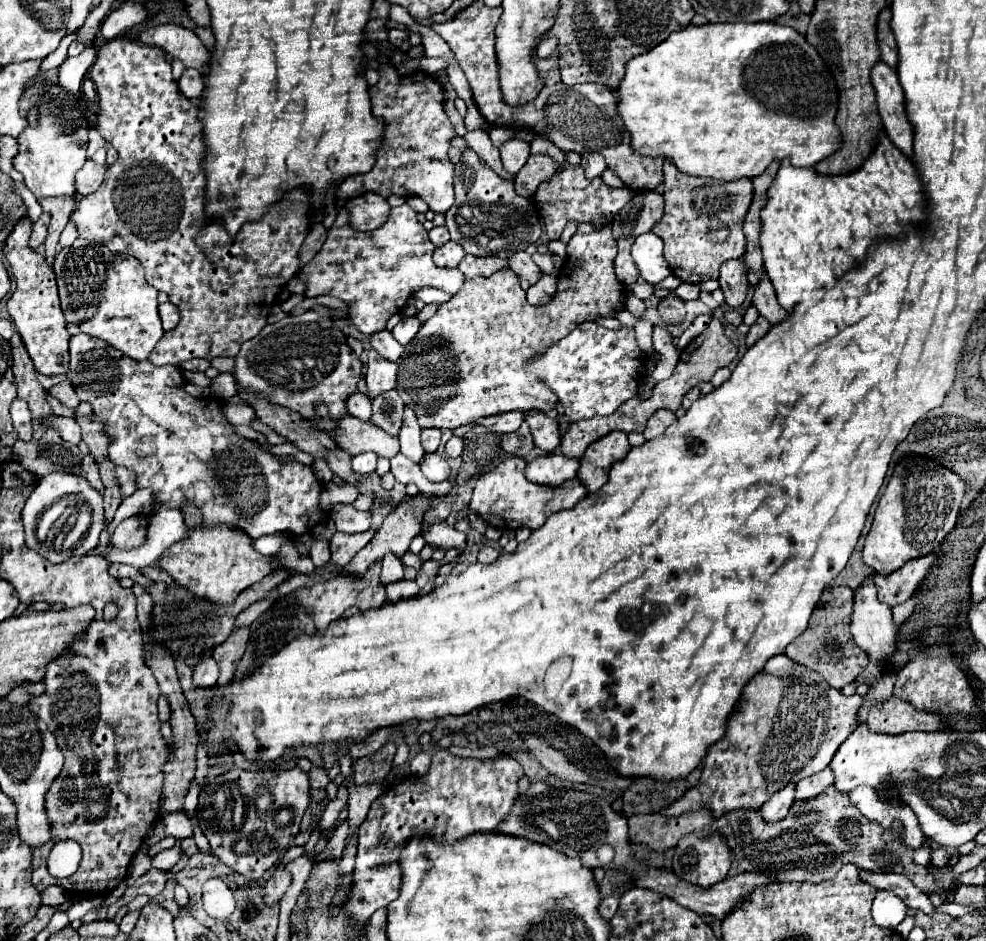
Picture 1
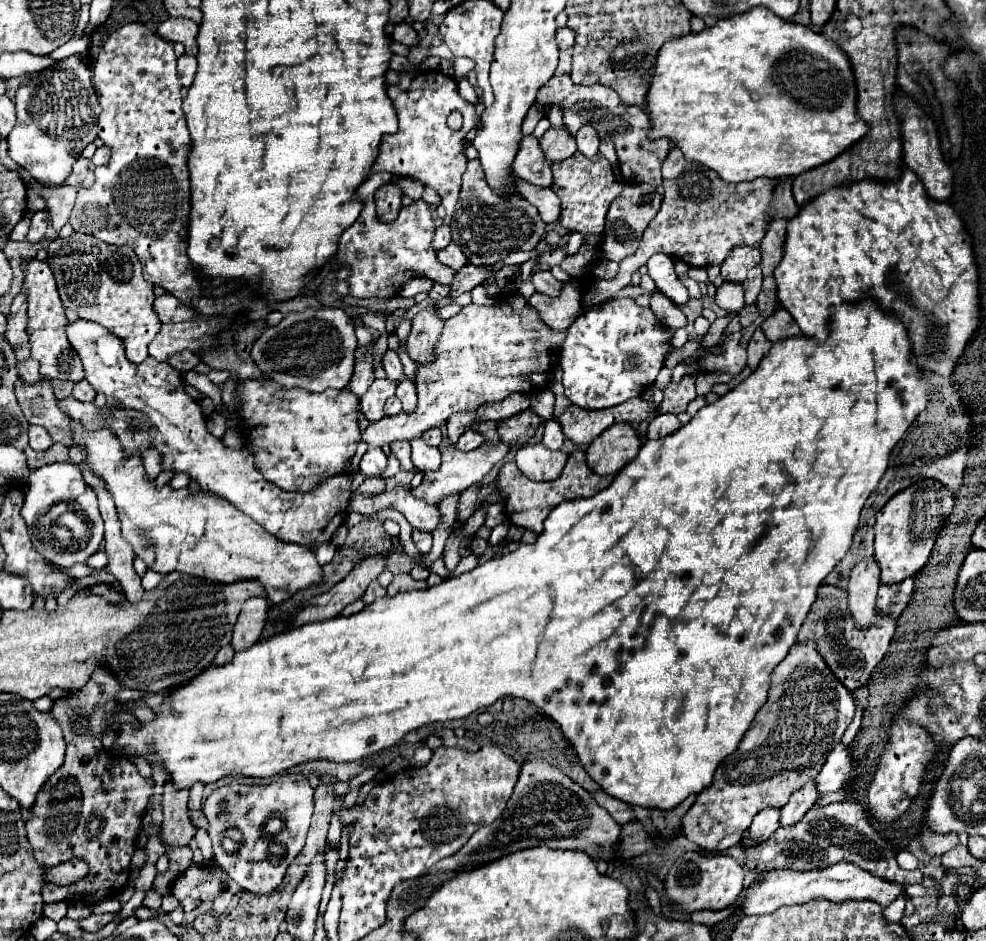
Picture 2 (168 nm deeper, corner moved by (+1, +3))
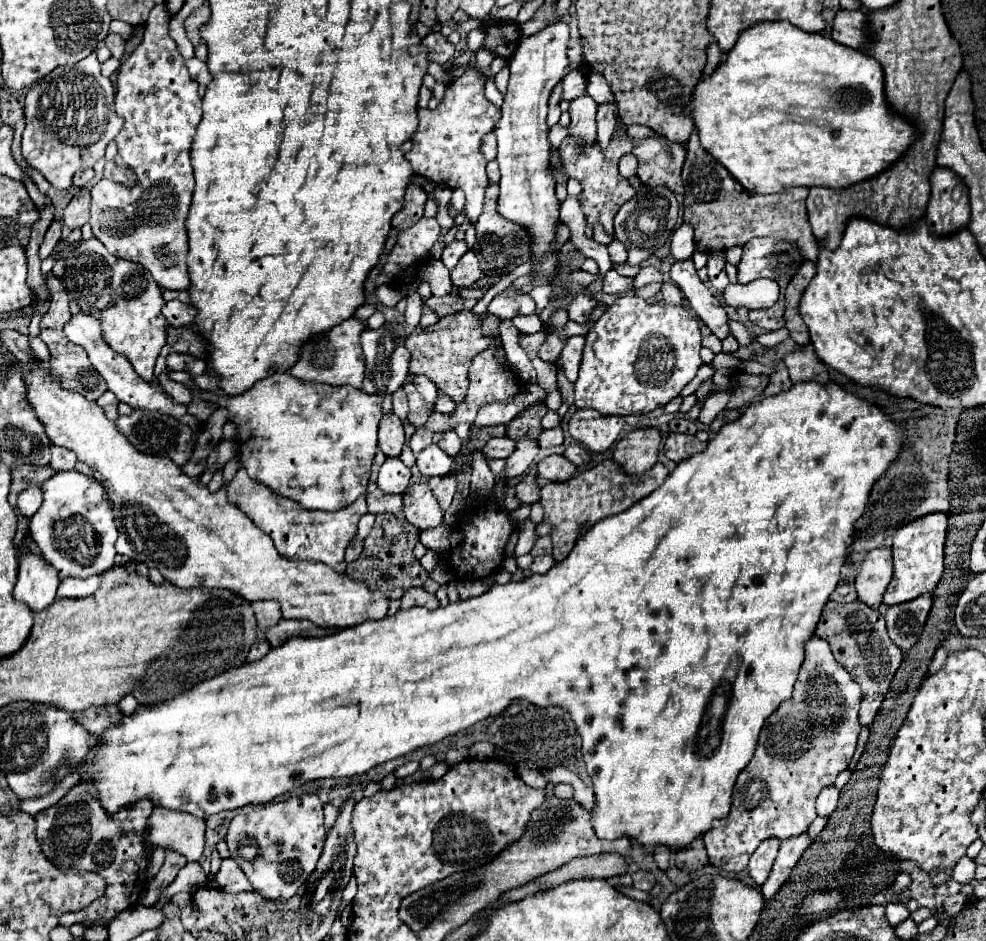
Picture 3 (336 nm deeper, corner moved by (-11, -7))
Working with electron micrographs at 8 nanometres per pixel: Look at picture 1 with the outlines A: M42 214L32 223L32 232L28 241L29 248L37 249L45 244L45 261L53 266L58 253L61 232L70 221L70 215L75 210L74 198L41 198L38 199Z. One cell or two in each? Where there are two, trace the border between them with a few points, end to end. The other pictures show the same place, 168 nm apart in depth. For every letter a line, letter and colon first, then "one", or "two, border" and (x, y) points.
A: two, border (42, 212), (49, 216), (44, 242)

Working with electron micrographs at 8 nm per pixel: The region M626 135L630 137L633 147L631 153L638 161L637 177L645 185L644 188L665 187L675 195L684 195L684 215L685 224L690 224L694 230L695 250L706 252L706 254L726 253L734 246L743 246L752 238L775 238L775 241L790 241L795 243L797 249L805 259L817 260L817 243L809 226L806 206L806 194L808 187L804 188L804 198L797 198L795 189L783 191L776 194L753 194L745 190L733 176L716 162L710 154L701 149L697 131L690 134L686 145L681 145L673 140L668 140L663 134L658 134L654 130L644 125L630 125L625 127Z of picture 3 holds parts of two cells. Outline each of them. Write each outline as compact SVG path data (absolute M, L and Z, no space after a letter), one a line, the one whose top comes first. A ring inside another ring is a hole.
M630 125L625 127L625 131L632 141L631 153L636 156L638 161L637 177L645 185L644 188L665 187L675 195L683 194L684 187L681 182L681 173L687 156L685 146L673 140L668 140L663 134L658 134L644 125Z
M697 131L690 134L685 145L687 156L681 173L684 187L685 224L694 230L695 250L706 254L726 253L734 246L743 246L752 238L775 238L775 241L790 241L805 259L817 260L817 243L809 226L806 206L808 187L804 198L797 198L795 189L776 194L753 194L745 190L733 176L701 149Z

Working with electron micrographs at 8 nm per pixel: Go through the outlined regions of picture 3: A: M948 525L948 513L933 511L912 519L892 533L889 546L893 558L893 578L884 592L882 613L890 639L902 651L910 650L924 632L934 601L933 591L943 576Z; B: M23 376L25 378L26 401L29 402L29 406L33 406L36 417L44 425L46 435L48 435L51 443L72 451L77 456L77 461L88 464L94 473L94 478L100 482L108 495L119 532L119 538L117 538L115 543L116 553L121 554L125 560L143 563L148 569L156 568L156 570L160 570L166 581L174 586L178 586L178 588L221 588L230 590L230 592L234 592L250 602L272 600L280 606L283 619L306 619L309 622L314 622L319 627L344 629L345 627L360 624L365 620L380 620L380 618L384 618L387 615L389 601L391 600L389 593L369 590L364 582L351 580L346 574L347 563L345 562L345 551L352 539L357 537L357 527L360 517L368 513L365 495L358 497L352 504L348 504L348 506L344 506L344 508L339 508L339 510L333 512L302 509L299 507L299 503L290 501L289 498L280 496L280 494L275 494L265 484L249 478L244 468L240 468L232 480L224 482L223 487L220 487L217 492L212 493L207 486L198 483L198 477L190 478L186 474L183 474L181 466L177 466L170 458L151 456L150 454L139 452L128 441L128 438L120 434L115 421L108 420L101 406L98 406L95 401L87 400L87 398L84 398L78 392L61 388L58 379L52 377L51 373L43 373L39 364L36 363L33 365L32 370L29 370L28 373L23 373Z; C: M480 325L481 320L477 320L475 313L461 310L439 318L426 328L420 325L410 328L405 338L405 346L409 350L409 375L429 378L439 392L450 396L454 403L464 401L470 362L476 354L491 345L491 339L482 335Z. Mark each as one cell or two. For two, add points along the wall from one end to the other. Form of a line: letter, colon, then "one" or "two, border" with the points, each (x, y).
A: two, border (932, 593), (926, 592), (908, 601), (890, 605), (886, 604), (884, 606)
B: two, border (224, 486), (227, 499), (271, 539), (284, 557), (321, 561), (345, 574)
C: one

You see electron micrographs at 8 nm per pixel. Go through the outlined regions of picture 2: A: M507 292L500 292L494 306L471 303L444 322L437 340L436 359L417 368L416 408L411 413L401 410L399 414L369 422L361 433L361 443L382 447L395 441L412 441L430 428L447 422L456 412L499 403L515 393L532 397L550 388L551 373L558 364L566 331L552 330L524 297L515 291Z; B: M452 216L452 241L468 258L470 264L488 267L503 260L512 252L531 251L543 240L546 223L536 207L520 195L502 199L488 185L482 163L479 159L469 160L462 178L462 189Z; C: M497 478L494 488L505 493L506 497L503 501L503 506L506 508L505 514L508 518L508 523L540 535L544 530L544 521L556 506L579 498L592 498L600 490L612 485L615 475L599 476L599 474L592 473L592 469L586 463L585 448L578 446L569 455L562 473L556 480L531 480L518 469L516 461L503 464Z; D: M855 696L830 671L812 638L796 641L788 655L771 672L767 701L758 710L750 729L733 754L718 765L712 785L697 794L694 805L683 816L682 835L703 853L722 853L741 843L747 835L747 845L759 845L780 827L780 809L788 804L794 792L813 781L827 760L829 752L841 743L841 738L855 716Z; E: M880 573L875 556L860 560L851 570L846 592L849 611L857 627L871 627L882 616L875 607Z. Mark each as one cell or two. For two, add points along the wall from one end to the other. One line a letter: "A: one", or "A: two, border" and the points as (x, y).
A: one
B: one
C: one
D: two, border (779, 809), (777, 807), (764, 807), (751, 820), (746, 833)
E: one

